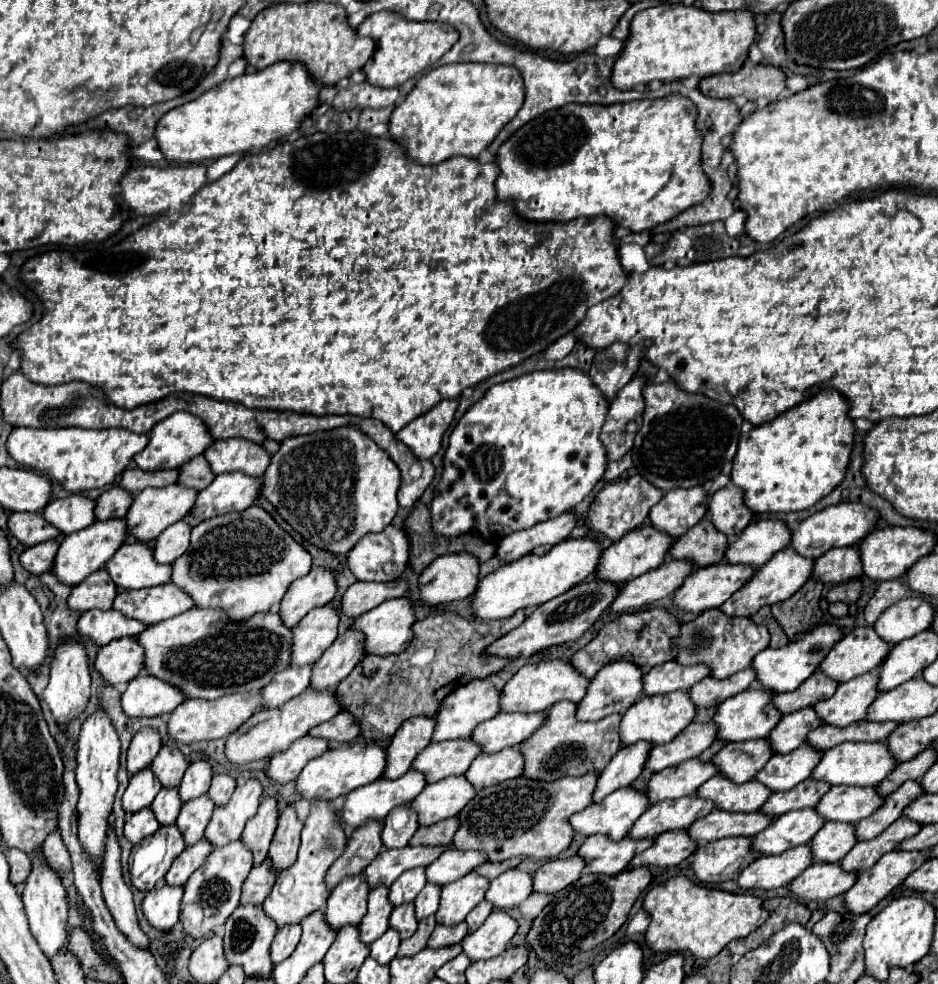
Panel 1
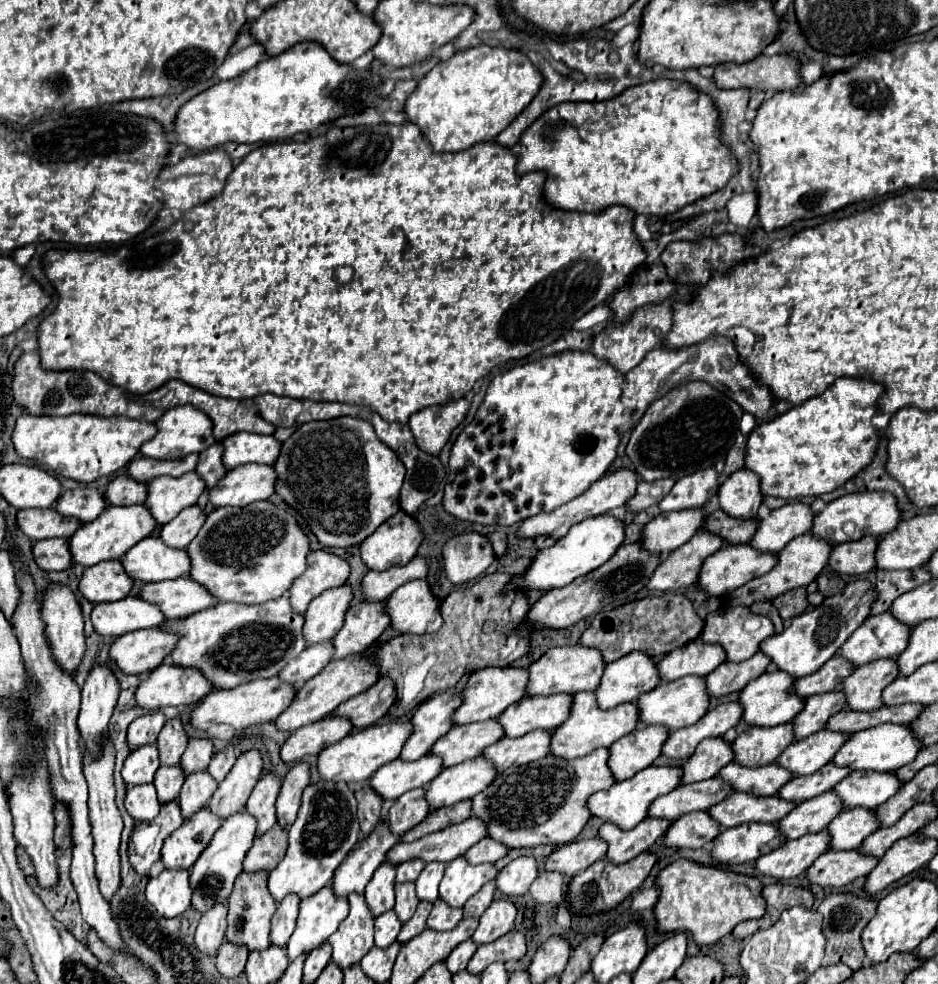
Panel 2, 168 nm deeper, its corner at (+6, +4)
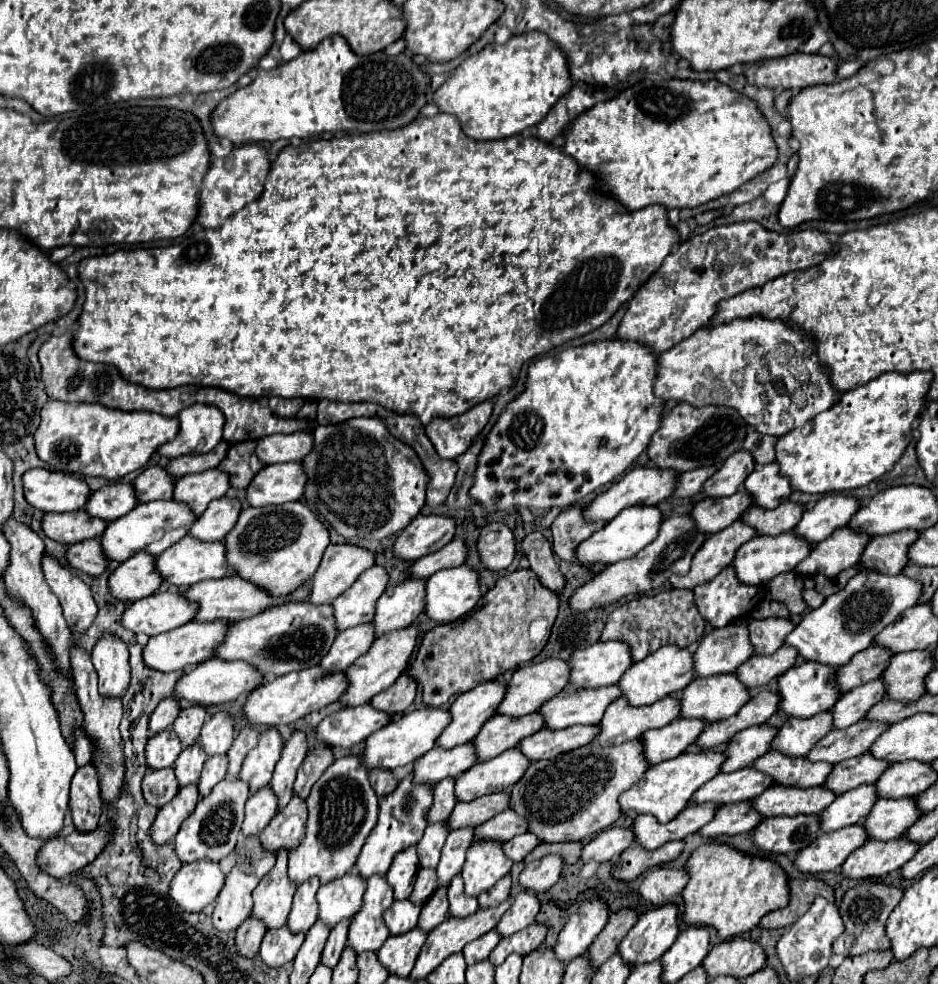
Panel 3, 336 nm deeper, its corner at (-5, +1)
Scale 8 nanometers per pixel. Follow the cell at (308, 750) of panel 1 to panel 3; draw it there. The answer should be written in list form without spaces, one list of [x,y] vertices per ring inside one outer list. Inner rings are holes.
[[[363,703],[351,709],[339,709],[325,717],[317,727],[317,737],[329,747],[351,749],[377,729],[385,727],[391,719],[393,715],[377,711],[371,703]]]

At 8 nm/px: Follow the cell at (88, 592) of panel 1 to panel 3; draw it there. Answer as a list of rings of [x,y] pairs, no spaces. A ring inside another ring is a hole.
[[[139,553],[121,563],[109,577],[109,589],[117,599],[137,601],[153,595],[161,587],[163,579],[155,567],[155,557]]]

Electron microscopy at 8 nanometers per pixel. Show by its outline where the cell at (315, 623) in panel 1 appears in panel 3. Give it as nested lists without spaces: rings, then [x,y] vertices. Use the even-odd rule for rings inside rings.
[[[373,565],[357,579],[357,583],[353,583],[353,587],[349,587],[349,591],[341,593],[333,601],[337,629],[343,631],[347,627],[369,623],[375,611],[373,603],[377,603],[381,591],[385,591],[387,581],[387,571],[381,565]]]

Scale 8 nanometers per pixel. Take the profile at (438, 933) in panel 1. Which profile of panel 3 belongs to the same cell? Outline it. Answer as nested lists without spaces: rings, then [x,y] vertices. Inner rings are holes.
[[[459,873],[449,883],[449,913],[455,915],[455,917],[467,917],[467,915],[475,913],[477,909],[479,909],[479,903],[477,903],[477,899],[465,895],[463,879],[461,879],[461,873]]]

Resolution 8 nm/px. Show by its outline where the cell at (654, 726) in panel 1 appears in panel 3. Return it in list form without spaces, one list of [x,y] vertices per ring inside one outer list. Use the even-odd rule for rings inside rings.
[[[735,673],[693,679],[681,693],[681,715],[709,723],[735,715],[751,699]]]

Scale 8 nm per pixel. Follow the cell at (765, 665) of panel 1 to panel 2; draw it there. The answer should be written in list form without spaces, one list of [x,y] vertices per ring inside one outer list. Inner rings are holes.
[[[868,580],[852,582],[836,596],[830,596],[818,608],[810,608],[804,614],[796,616],[790,626],[776,636],[766,638],[760,644],[762,654],[766,654],[782,672],[788,672],[792,678],[802,678],[816,672],[826,660],[830,660],[836,650],[846,642],[846,638],[866,620],[870,606],[874,602],[876,590]]]

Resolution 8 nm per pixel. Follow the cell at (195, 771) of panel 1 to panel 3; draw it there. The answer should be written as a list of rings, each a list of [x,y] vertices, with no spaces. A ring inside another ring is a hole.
[[[217,711],[203,723],[199,743],[203,745],[207,755],[217,755],[217,753],[227,753],[233,739],[235,739],[235,725],[233,725],[233,715],[227,711]]]

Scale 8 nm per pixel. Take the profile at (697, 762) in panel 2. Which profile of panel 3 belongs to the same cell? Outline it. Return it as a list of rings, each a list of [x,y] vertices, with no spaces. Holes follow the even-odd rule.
[[[767,723],[739,731],[727,747],[727,761],[723,763],[721,771],[731,773],[749,767],[755,759],[759,759],[769,751],[769,743],[773,741],[773,735],[777,735],[777,727],[771,727]]]

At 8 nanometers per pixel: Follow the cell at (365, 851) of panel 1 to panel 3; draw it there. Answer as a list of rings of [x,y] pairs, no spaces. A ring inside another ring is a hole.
[[[369,771],[369,777],[371,777],[371,785],[379,797],[385,797],[387,793],[391,793],[397,787],[397,779],[391,771]]]

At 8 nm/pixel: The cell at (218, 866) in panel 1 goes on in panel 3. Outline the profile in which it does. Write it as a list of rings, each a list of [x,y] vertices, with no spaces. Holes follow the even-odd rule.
[[[265,785],[261,791],[255,791],[245,805],[245,821],[243,821],[243,835],[257,835],[261,829],[273,819],[277,813],[277,795],[273,789]]]

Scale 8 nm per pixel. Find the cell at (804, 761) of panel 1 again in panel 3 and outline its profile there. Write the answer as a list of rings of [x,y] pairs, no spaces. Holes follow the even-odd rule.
[[[861,719],[853,727],[845,731],[831,731],[825,735],[807,755],[809,761],[827,761],[831,765],[841,763],[845,759],[863,755],[869,751],[871,743],[889,729],[889,723],[873,723],[869,719]]]

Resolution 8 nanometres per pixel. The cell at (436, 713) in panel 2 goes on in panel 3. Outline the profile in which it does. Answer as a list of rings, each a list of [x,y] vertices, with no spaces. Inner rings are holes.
[[[487,681],[471,691],[465,691],[451,705],[453,721],[445,727],[437,739],[439,747],[457,747],[469,743],[477,737],[477,731],[497,715],[497,707],[505,699],[505,683]]]

